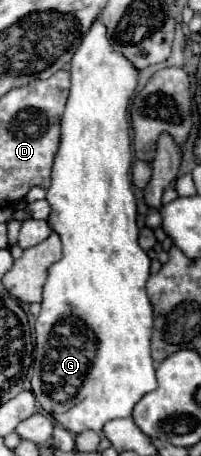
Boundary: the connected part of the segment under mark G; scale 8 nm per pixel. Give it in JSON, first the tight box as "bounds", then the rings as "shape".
{"bounds":[32,19,158,433],"shape":[[[96,19],[90,27],[90,31],[84,35],[78,51],[74,53],[70,61],[72,69],[72,87],[70,87],[70,97],[66,103],[66,111],[60,121],[60,147],[54,157],[54,167],[52,167],[52,185],[46,191],[46,201],[52,207],[52,213],[48,217],[48,225],[52,231],[56,231],[62,239],[62,259],[54,263],[48,271],[48,279],[44,285],[44,299],[42,299],[42,311],[36,319],[36,357],[32,363],[32,393],[36,395],[36,401],[42,405],[44,411],[48,411],[62,427],[66,427],[72,433],[82,433],[86,429],[92,429],[96,433],[102,433],[102,425],[110,419],[118,417],[130,417],[134,405],[148,393],[158,387],[156,375],[154,375],[154,361],[150,357],[150,337],[152,337],[152,323],[154,323],[154,313],[150,299],[146,295],[146,281],[148,281],[148,267],[150,259],[138,245],[138,225],[136,225],[136,197],[132,192],[132,181],[130,177],[130,165],[132,165],[132,149],[130,149],[130,135],[128,135],[128,103],[130,97],[136,91],[138,85],[138,69],[130,63],[128,57],[122,53],[114,51],[110,47],[110,39],[106,35],[106,25]]]}

